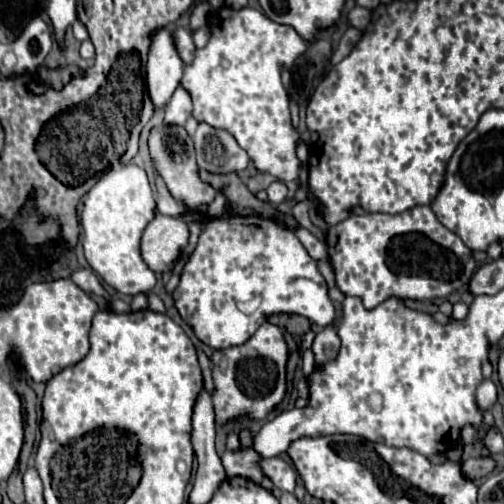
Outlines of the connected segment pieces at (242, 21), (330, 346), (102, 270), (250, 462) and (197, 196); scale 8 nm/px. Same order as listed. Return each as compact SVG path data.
M221 7L211 17L209 27L211 39L207 47L195 51L195 61L185 67L181 79L181 85L187 87L193 97L195 119L231 131L259 171L271 173L285 183L295 181L299 177L299 159L295 153L299 131L291 123L281 71L285 65L291 65L311 41L303 39L293 27L275 23L251 7L239 11Z
M329 325L315 336L313 341L313 353L315 353L315 363L325 363L333 361L337 357L340 347L340 339L337 335L337 327Z
M135 163L103 173L83 201L81 227L83 249L91 269L113 289L125 295L147 293L155 287L155 275L139 255L139 239L147 223L155 217L155 193L147 173Z
M253 447L237 451L226 450L221 456L227 477L245 477L260 484L264 474L259 465L259 454Z
M159 125L153 127L149 133L149 155L153 161L155 171L163 177L167 189L171 191L171 195L175 199L179 199L181 203L189 205L189 207L197 207L201 203L211 203L215 197L215 189L201 181L199 177L199 167L195 161L195 149L193 149L193 139L189 137L185 127L177 127L177 125Z

